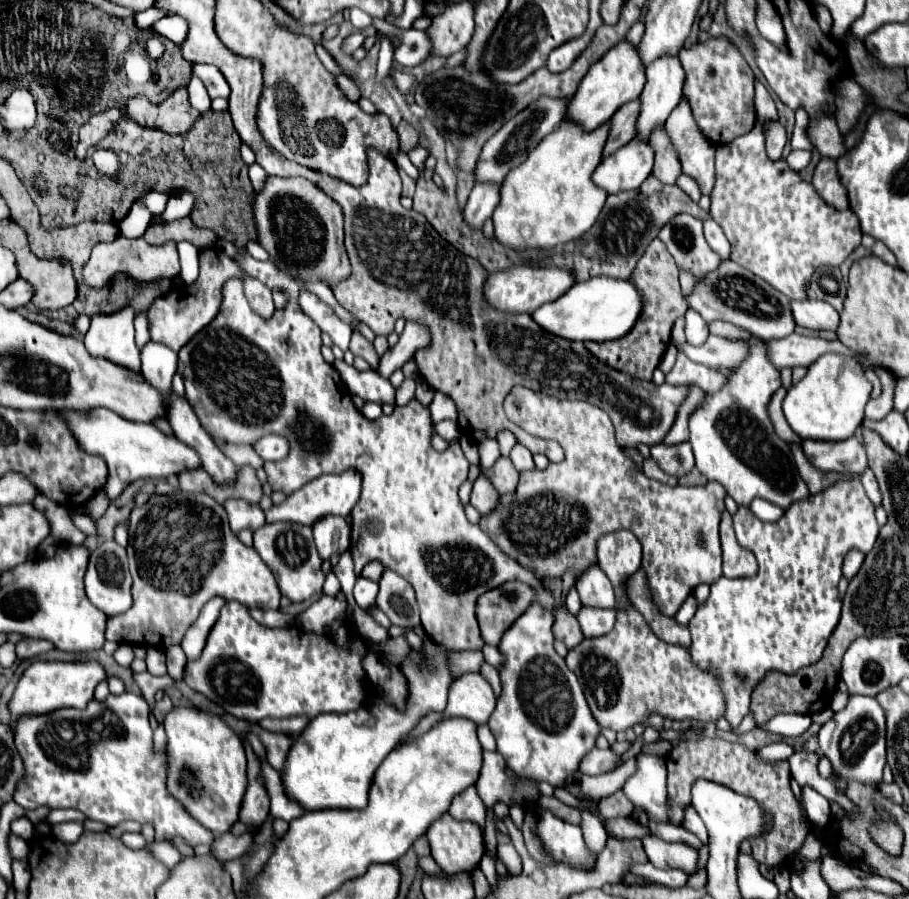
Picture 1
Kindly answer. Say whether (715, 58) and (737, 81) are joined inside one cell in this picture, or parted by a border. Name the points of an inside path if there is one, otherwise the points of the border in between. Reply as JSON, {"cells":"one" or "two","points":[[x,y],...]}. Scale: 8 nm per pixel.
{"cells":"one","points":[[734,73]]}

